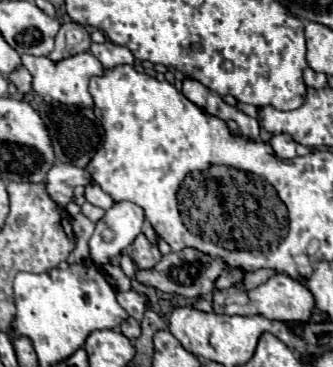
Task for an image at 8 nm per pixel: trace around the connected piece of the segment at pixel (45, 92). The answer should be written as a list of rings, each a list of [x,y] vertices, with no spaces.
[[[82,52],[76,56],[70,56],[66,60],[60,62],[52,62],[46,56],[30,56],[30,54],[22,54],[22,64],[24,68],[28,68],[28,72],[32,74],[32,88],[40,94],[40,96],[50,96],[54,102],[66,104],[66,106],[86,106],[92,108],[94,100],[88,92],[88,82],[92,76],[98,76],[104,72],[102,64],[98,62],[98,58],[94,58],[90,52]]]

